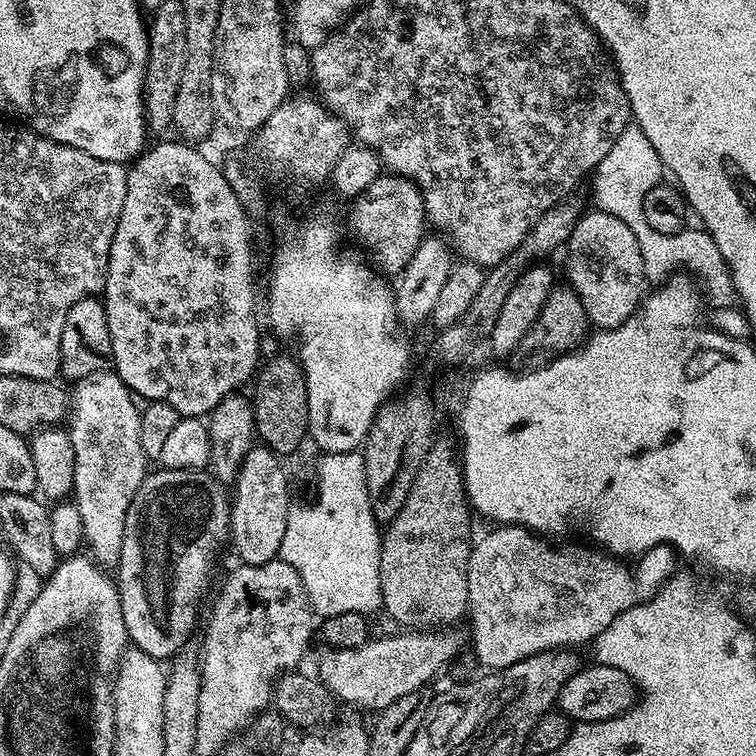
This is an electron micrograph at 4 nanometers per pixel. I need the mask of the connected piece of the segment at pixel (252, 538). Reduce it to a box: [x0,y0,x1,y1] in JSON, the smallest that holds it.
[230,446,288,566]

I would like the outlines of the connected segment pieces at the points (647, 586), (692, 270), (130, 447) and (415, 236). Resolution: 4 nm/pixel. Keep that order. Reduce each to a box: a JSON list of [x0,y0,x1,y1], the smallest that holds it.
[[468,524,678,670],[592,122,737,307],[67,370,146,566],[348,174,426,273]]

